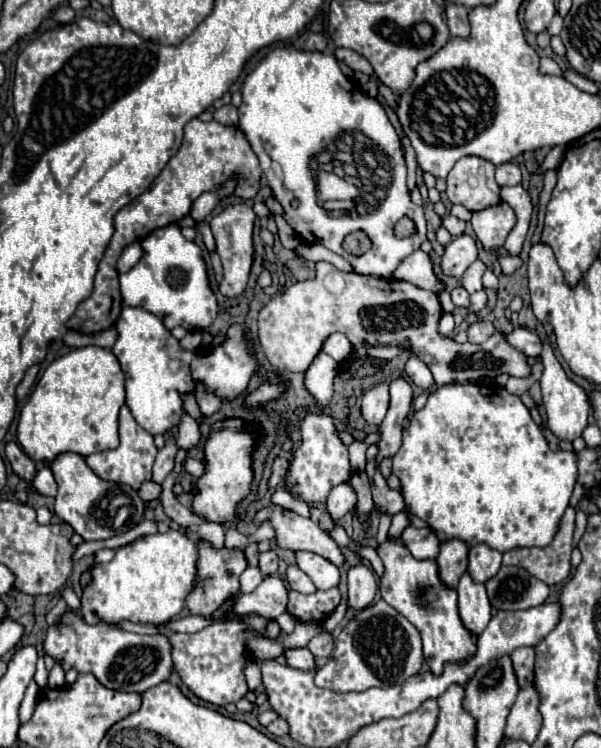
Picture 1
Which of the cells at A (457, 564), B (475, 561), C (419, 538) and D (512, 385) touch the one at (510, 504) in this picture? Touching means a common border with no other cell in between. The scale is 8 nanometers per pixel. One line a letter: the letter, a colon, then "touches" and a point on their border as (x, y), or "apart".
A: touches (457, 539)
B: touches (487, 545)
C: touches (436, 533)
D: touches (509, 392)

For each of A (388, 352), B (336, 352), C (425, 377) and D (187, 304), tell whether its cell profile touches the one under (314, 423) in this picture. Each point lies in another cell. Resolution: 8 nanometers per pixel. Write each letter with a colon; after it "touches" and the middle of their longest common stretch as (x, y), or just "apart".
A: apart
B: apart
C: apart
D: apart

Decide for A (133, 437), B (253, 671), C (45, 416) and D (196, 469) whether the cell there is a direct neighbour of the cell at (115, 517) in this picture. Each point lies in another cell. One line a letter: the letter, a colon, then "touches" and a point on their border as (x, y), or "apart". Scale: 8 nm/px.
A: touches (106, 479)
B: apart
C: touches (65, 452)
D: apart

